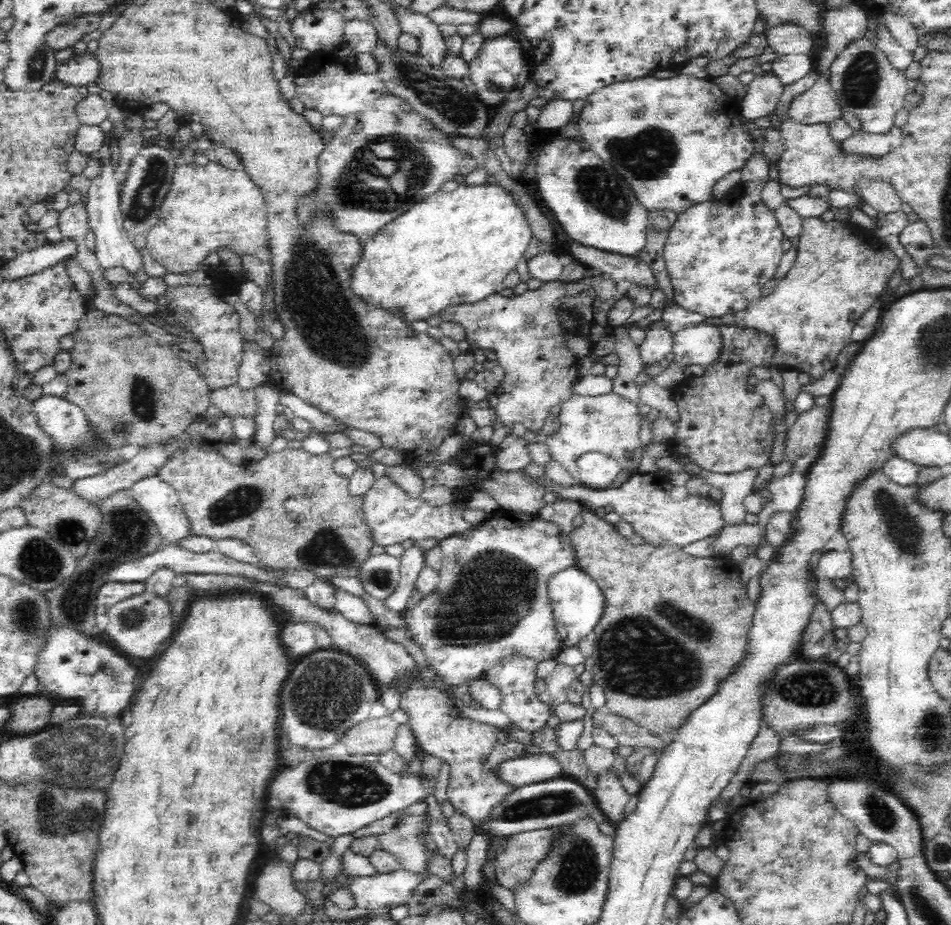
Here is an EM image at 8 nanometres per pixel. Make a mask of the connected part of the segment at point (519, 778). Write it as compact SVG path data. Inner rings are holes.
M548 754L528 755L500 762L493 775L512 788L562 778L562 769Z

